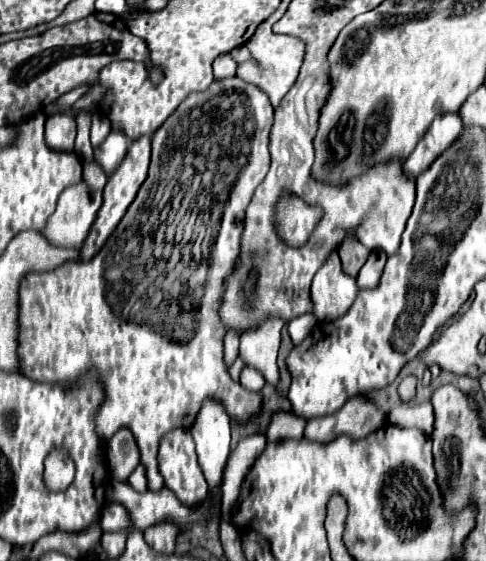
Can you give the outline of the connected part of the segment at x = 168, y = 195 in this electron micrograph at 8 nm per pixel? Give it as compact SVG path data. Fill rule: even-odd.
M228 77L228 79L220 79L220 81L212 81L212 85L206 91L200 93L190 93L180 105L178 109L170 115L170 119L166 119L166 123L154 133L152 137L152 161L150 161L150 171L146 181L142 183L134 203L128 207L126 215L122 217L120 225L116 227L116 231L110 235L110 239L106 241L106 245L102 247L102 251L90 259L90 261L82 261L82 263L66 263L54 271L40 271L40 273L30 273L22 279L20 287L18 287L18 373L40 381L40 383L62 383L64 387L70 385L72 381L78 379L78 375L82 375L88 369L98 369L102 375L102 383L106 385L106 403L102 405L100 413L96 415L96 431L98 435L108 441L118 429L126 427L132 431L138 449L140 449L140 463L146 469L146 479L148 479L148 489L150 491L160 491L164 487L164 479L158 471L158 443L162 439L164 433L184 427L190 429L196 421L196 415L202 407L202 403L206 399L218 401L224 405L226 413L230 419L238 419L238 421L248 421L250 417L260 413L260 403L262 403L262 395L252 393L248 389L244 389L242 385L234 383L230 379L228 367L224 363L224 347L222 347L222 339L224 339L224 325L220 321L218 309L222 305L222 289L224 289L224 281L226 275L230 275L230 271L234 271L234 267L238 267L238 255L240 255L240 237L244 231L244 217L246 217L246 207L256 191L256 187L264 181L268 169L270 169L270 151L268 151L268 141L270 141L270 129L272 129L272 121L274 121L274 109L270 105L270 99L264 91L260 91L256 85L250 85L238 77Z

